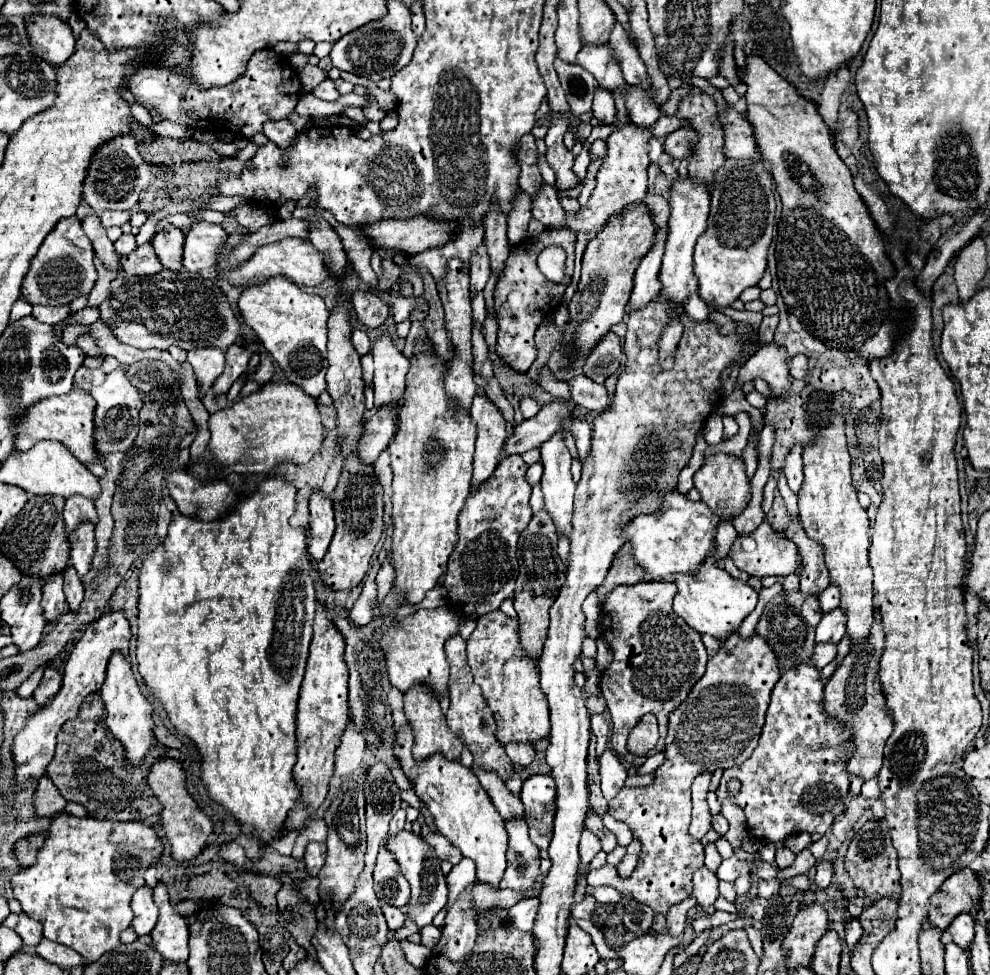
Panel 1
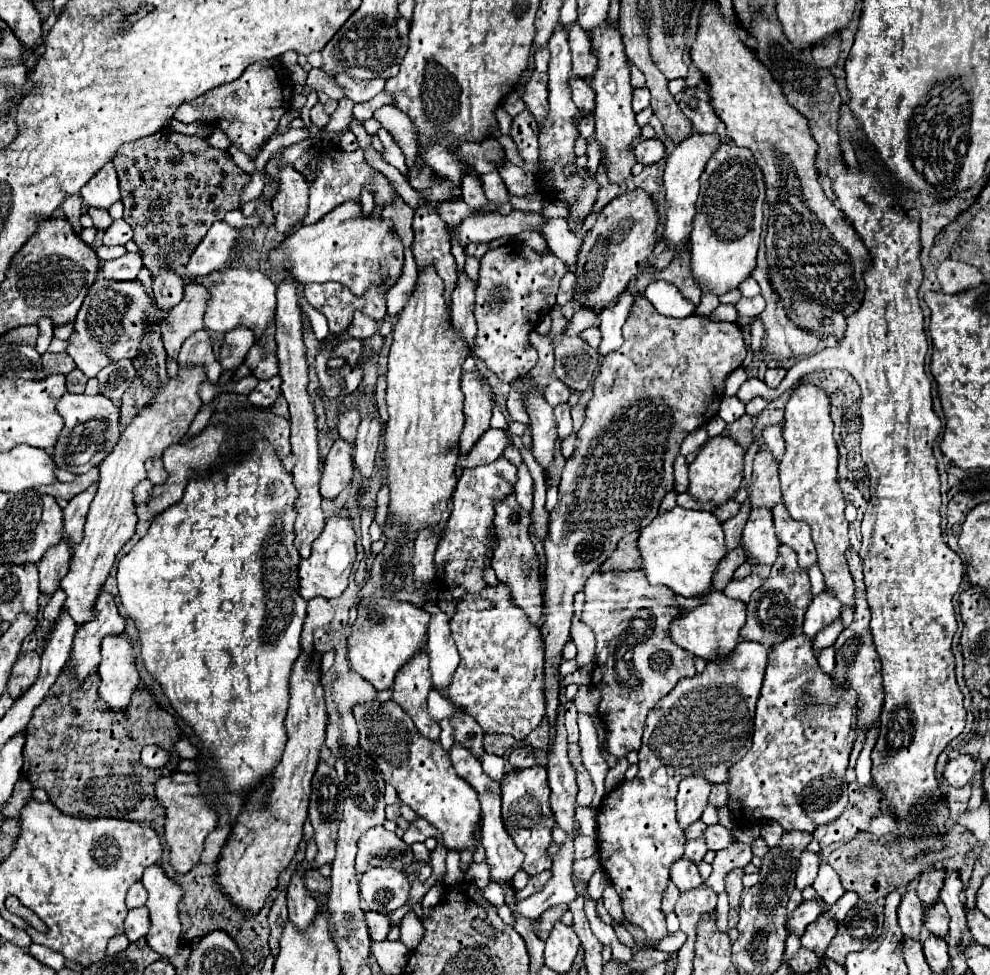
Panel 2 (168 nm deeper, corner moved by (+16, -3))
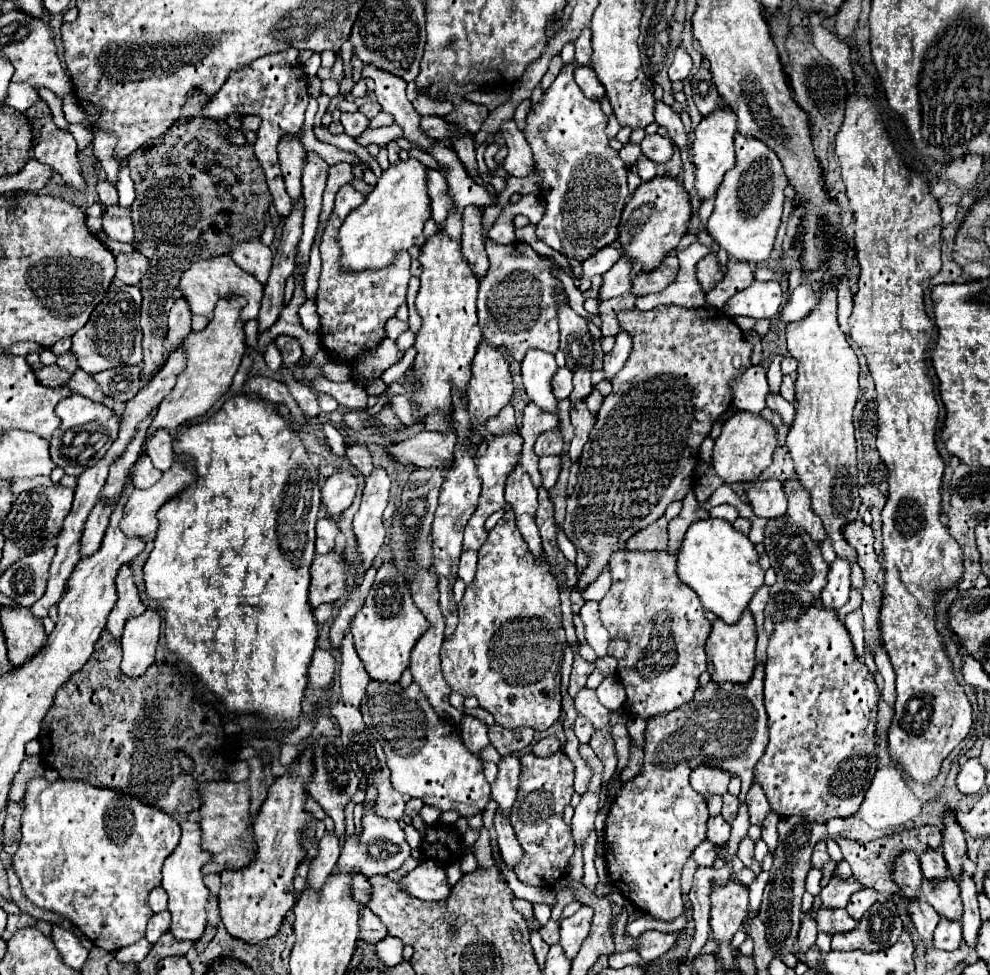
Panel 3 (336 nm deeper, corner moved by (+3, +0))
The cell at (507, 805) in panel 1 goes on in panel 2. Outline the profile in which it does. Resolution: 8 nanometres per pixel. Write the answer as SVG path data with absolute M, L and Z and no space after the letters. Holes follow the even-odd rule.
M454 743L452 749L450 749L450 759L452 759L452 763L454 763L456 773L458 773L462 779L466 779L478 793L484 793L484 791L488 791L488 789L494 791L494 793L500 793L500 783L492 781L492 779L482 771L480 761L474 759L474 755L472 755L468 749L464 749L464 747L460 747L458 743Z

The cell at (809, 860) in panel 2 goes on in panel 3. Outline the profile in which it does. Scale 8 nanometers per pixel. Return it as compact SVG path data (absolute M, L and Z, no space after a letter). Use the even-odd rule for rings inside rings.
M821 840L815 848L813 848L813 868L821 870L827 862L829 862L829 854L827 854L827 848L825 848L825 840Z

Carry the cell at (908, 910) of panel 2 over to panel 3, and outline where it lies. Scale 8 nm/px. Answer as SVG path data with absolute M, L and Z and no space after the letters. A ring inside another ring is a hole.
M903 852L903 856L897 858L897 864L893 868L893 878L897 880L901 892L909 900L917 900L919 898L919 888L923 884L919 856L915 852Z

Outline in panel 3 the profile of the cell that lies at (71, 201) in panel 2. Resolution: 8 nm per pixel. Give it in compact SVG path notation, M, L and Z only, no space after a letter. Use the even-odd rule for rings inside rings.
M43 100L35 102L25 112L25 116L33 122L33 128L39 130L39 144L35 146L35 160L39 160L41 164L49 164L55 172L59 172L63 182L69 188L77 192L85 192L87 182L81 172L81 164L77 156L77 150L79 150L77 142L67 130L61 130L55 126L47 102Z

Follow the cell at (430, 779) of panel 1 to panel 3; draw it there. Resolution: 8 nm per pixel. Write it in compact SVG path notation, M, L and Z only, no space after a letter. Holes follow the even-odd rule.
M373 680L367 688L365 698L361 700L361 714L363 714L365 726L375 732L377 740L385 750L387 766L391 770L391 782L397 792L409 794L411 798L419 798L425 804L439 810L455 810L463 818L471 818L477 812L485 810L491 796L489 796L489 782L483 776L483 764L477 764L477 756L469 754L465 744L461 744L457 726L443 722L433 712L425 696L421 696L421 690L417 688L417 684L401 688L399 684L385 684L385 682Z

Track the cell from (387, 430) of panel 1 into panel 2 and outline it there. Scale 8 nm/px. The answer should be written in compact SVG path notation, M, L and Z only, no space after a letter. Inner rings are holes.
M344 439L334 441L328 457L324 459L322 479L320 479L320 495L324 499L336 499L338 493L352 481L352 445Z

